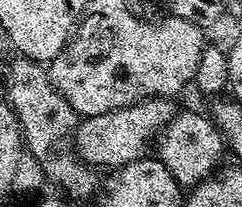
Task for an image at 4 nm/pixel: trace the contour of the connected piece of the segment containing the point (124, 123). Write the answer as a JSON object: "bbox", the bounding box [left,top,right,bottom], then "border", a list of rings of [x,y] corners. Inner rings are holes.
{"bbox":[73,98,175,170],"border":[[[149,98],[125,108],[84,117],[78,123],[73,135],[74,143],[76,141],[79,146],[78,157],[93,168],[111,166],[110,169],[113,170],[146,157],[150,142],[152,145],[160,130],[174,118],[175,108],[172,108],[171,104],[168,99]]]}

